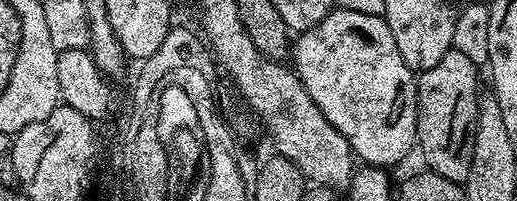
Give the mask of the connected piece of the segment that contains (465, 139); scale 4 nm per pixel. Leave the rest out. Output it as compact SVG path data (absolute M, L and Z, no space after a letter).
M454 47L435 63L435 67L424 70L417 77L417 145L419 153L425 156L425 161L430 170L443 179L451 179L464 183L471 171L471 155L475 143L475 127L477 126L477 65L464 53L460 47Z

